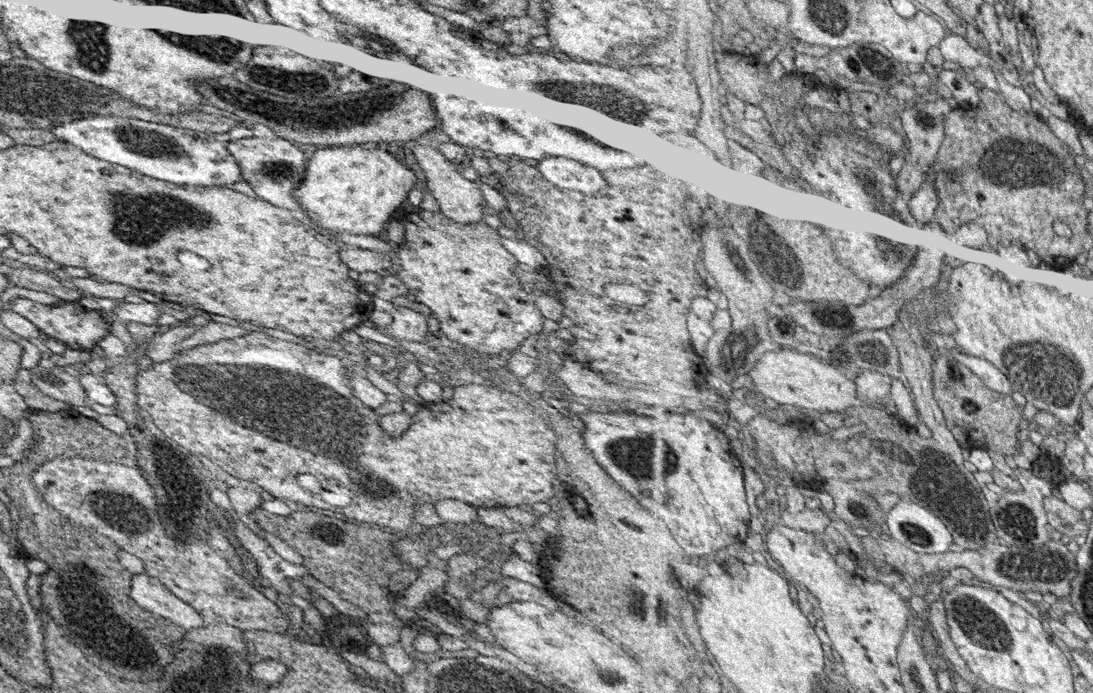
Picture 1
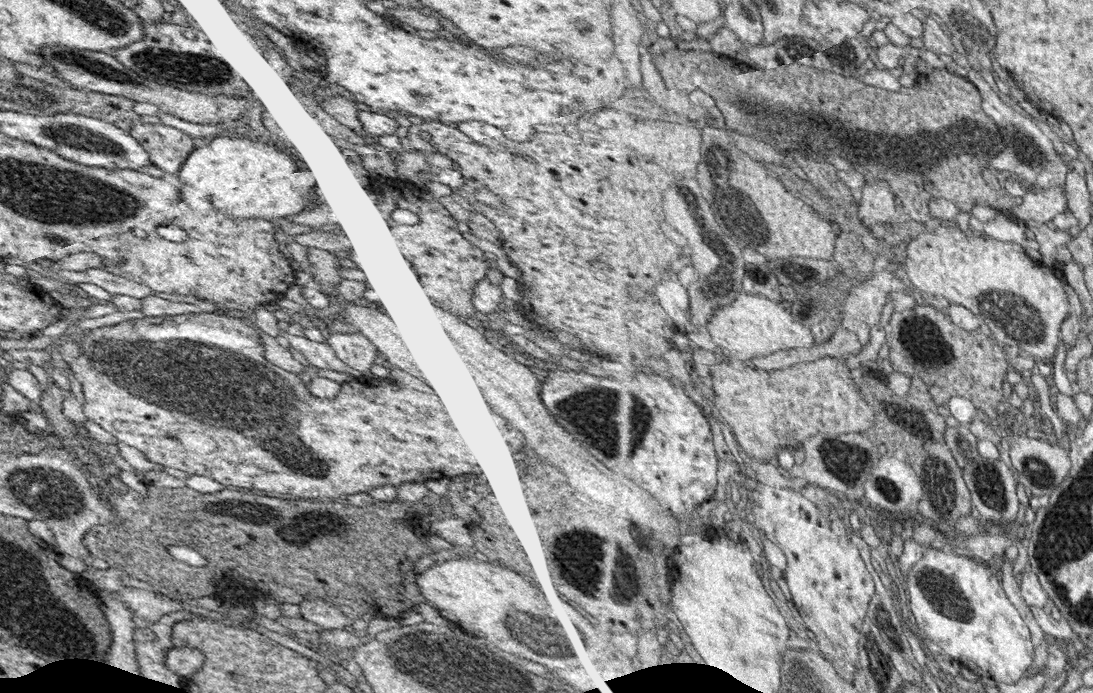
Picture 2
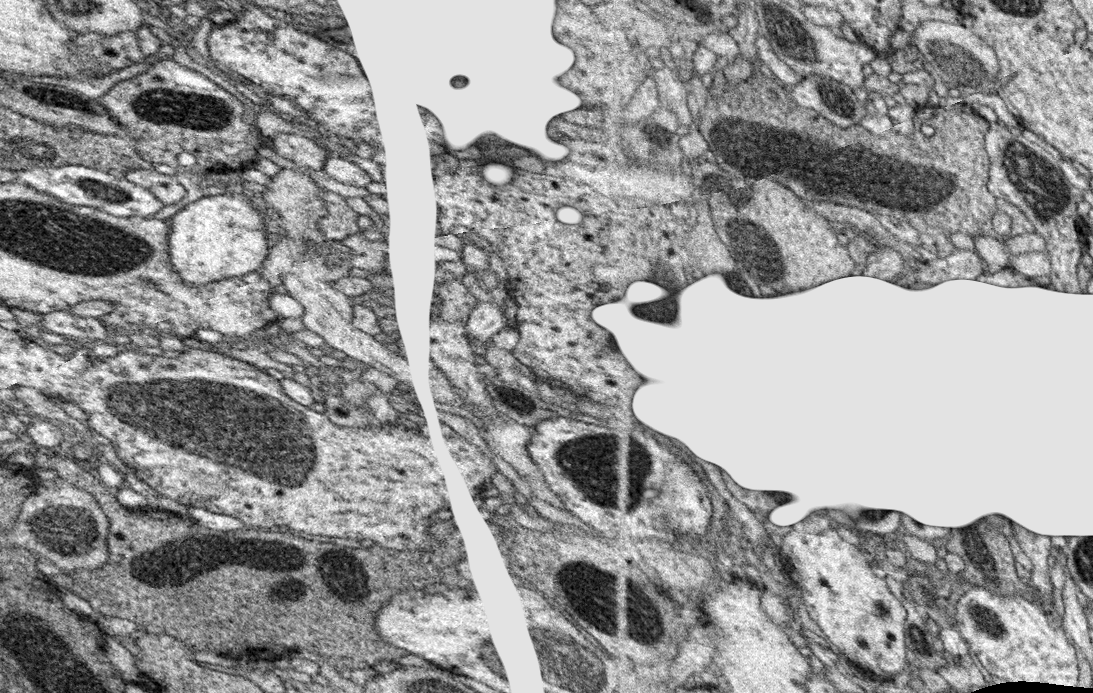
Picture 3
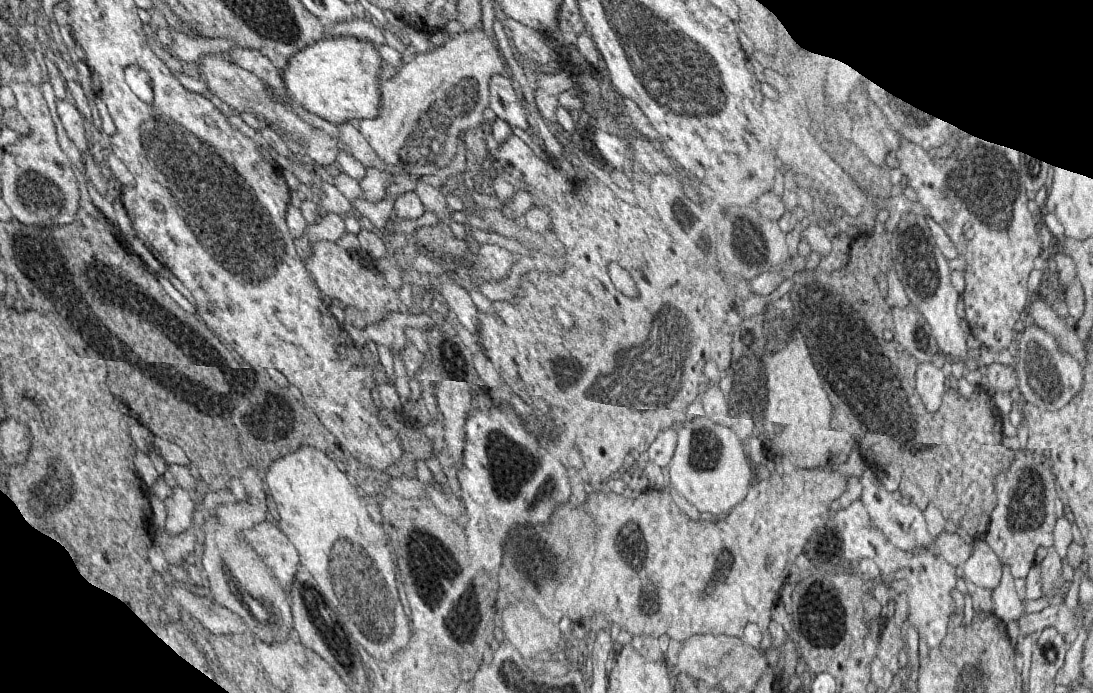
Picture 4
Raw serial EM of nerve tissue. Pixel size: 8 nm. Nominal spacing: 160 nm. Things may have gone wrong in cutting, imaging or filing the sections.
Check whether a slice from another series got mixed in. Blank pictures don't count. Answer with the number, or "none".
none

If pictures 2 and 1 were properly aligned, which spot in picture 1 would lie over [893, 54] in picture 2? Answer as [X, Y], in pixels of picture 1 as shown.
[942, 79]

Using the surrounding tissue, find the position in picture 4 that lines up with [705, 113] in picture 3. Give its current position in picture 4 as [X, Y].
[799, 252]

